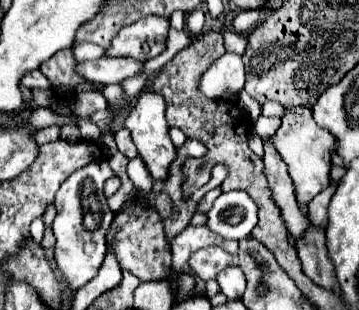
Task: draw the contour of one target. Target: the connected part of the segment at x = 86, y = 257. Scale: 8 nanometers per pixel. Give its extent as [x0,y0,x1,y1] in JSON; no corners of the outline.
[51,160,115,290]

